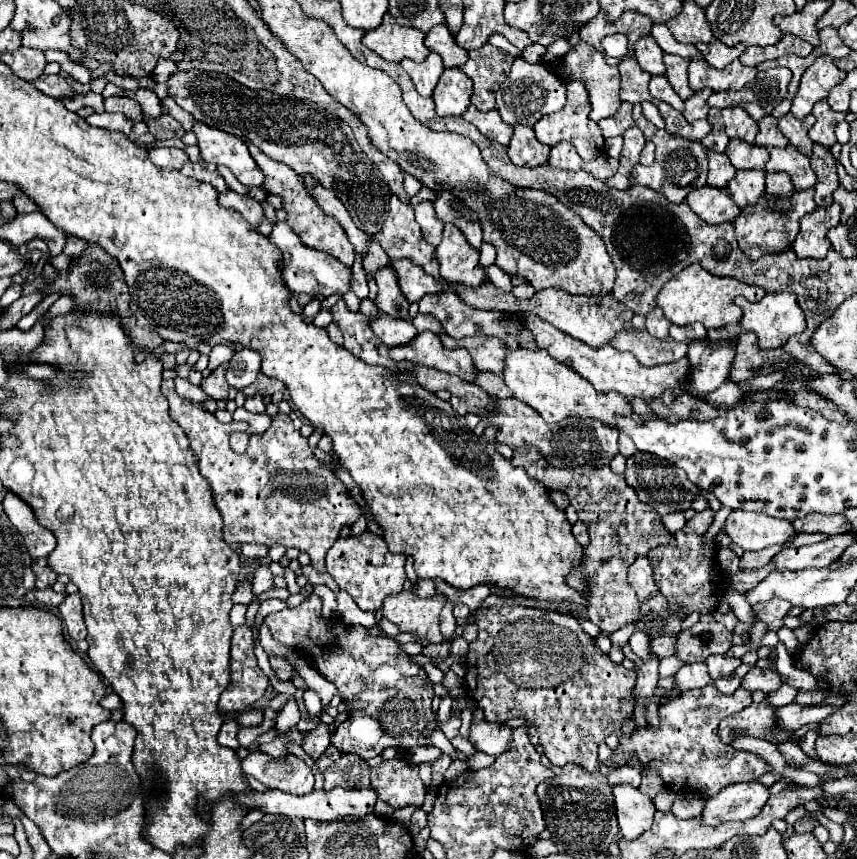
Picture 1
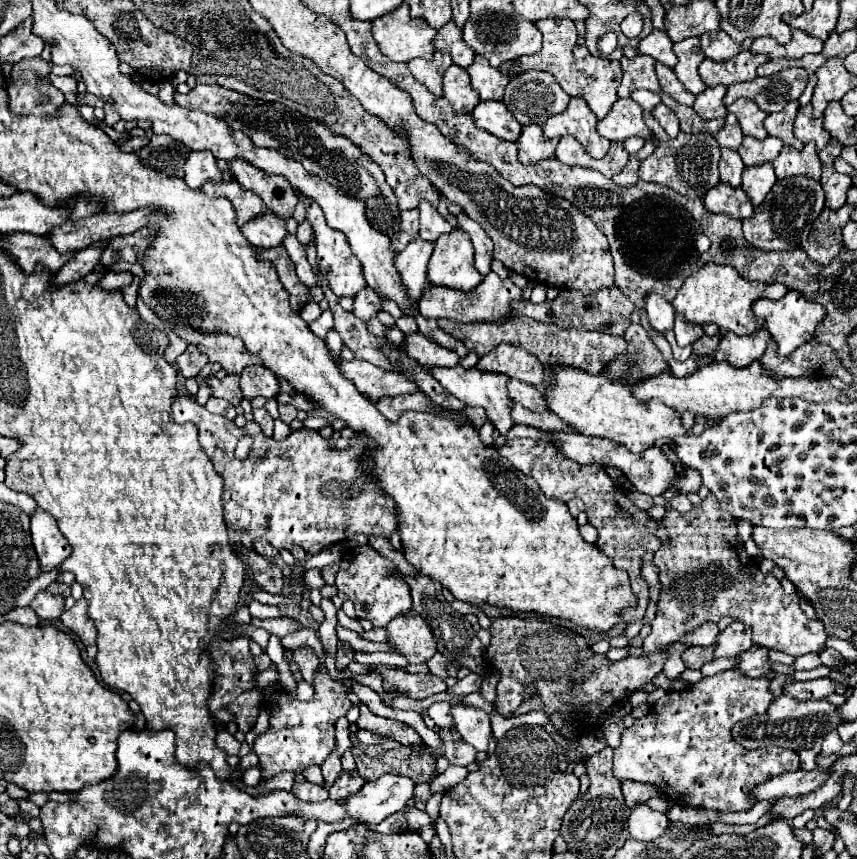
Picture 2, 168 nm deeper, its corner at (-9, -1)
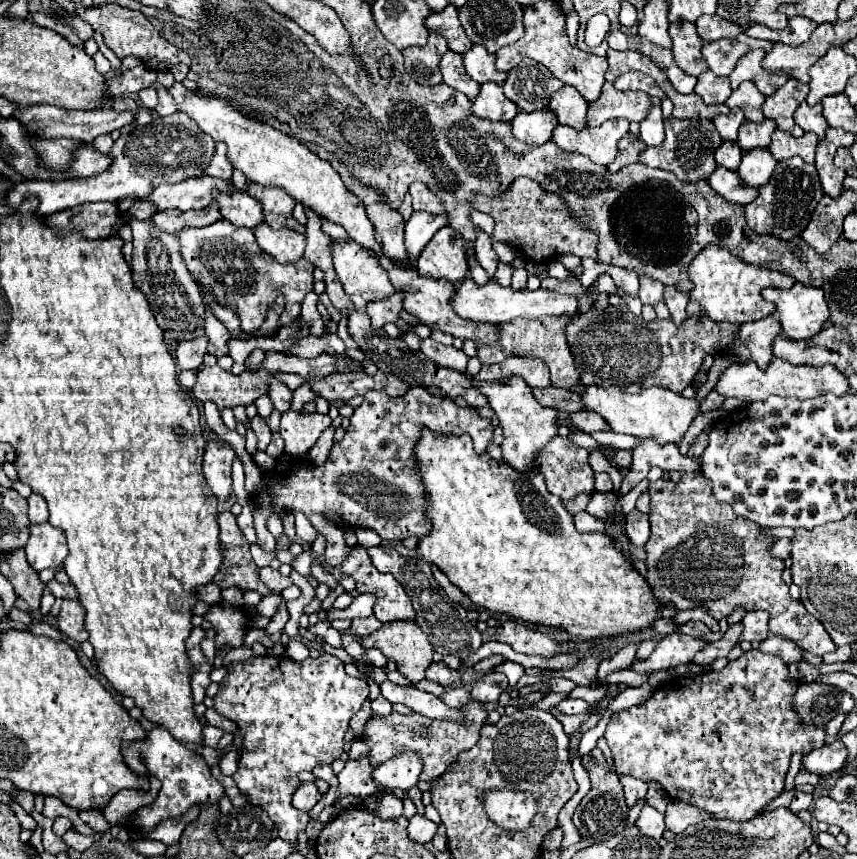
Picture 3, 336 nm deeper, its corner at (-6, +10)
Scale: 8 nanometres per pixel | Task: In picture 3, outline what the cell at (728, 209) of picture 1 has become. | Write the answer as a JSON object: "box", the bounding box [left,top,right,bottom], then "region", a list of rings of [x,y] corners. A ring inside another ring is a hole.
{"box":[707,167,757,205],"region":[[[717,167],[707,181],[715,193],[737,205],[747,205],[757,197],[757,187],[747,185],[737,171],[729,171],[725,167]]]}

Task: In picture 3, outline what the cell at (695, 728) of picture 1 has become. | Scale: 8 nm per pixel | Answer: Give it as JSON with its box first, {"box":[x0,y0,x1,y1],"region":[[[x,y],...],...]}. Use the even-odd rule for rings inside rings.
{"box":[605,649,825,821],"region":[[[757,649],[729,661],[721,671],[671,679],[643,705],[619,711],[611,717],[605,739],[615,759],[615,771],[617,775],[655,781],[671,799],[695,805],[711,813],[715,819],[749,821],[783,793],[791,755],[807,755],[825,745],[825,725],[805,725],[793,709],[795,691],[797,683],[791,679],[781,657]]]}

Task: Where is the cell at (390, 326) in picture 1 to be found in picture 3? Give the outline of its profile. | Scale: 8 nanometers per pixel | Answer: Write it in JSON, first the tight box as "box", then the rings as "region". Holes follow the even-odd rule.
{"box":[421,337,469,373],"region":[[[431,337],[421,341],[421,351],[423,351],[431,361],[435,361],[435,363],[441,365],[441,367],[455,369],[455,371],[459,371],[459,373],[465,373],[465,369],[467,369],[469,357],[467,357],[461,349],[441,345],[441,343],[433,341]]]}

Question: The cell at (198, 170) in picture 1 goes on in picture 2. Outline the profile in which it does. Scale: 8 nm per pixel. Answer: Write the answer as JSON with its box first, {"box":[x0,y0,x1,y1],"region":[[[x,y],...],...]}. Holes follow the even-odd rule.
{"box":[202,180,264,226],"region":[[[208,180],[202,190],[208,196],[226,196],[234,210],[236,210],[236,218],[238,218],[238,226],[242,226],[246,220],[258,216],[264,212],[264,204],[260,200],[260,196],[256,196],[250,190],[244,190],[236,180],[228,180],[228,182],[212,182]]]}

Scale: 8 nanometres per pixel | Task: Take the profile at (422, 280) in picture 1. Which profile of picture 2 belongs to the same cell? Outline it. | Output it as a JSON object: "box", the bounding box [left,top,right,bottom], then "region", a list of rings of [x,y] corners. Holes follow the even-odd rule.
{"box":[420,272,522,322],"region":[[[490,272],[482,280],[482,284],[476,286],[472,292],[428,284],[428,290],[420,298],[420,314],[426,318],[452,318],[460,322],[500,322],[508,320],[508,316],[514,316],[514,312],[508,308],[508,300],[520,300],[520,298],[522,290],[514,286],[510,278],[502,280],[498,274]]]}

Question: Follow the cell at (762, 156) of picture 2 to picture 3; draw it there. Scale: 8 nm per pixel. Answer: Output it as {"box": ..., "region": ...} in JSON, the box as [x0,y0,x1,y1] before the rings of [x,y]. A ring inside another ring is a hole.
{"box":[737,119,777,151],"region":[[[765,119],[763,123],[753,123],[753,121],[745,121],[739,129],[739,137],[737,143],[741,145],[743,151],[751,151],[757,147],[769,147],[771,135],[777,129],[773,119]]]}

